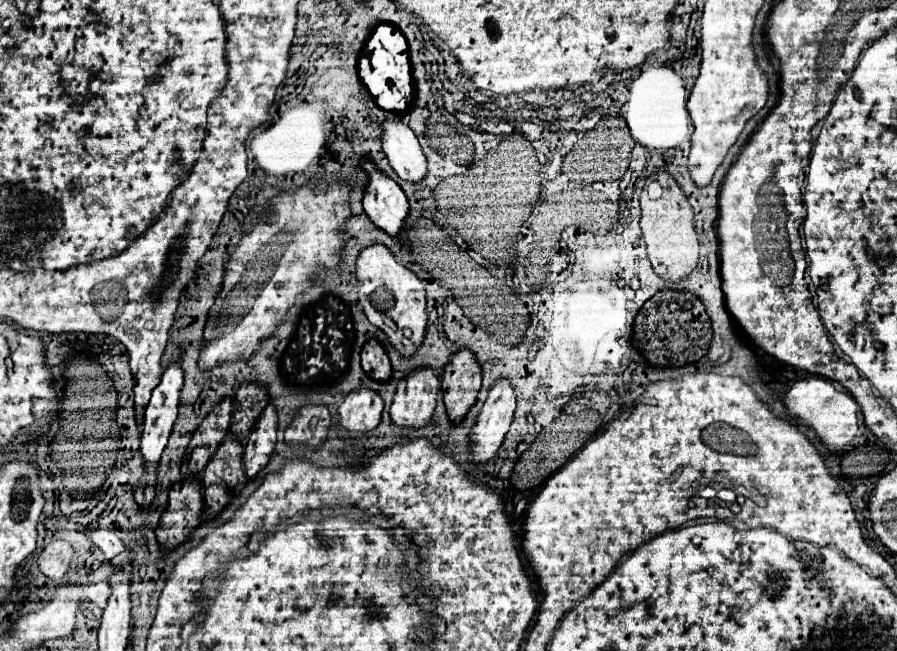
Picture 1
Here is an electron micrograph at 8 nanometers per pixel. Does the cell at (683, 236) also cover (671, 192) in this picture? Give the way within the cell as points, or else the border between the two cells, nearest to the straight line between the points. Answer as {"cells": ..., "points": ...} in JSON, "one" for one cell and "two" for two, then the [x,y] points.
{"cells":"one","points":[[669,217]]}

